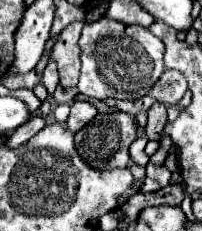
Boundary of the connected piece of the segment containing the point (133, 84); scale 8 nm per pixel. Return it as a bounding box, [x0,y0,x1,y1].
[78,17,164,101]

